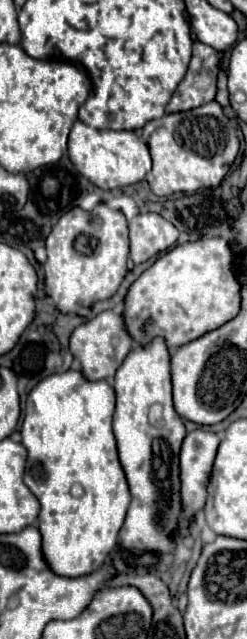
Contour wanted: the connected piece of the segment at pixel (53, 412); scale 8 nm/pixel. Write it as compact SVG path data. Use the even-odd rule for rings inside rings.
M77 370L47 376L27 396L21 426L23 446L29 450L25 484L41 504L43 558L59 576L87 576L105 564L131 502L111 430L113 412L113 388L105 380L85 380ZM75 484L83 488L81 496L71 494Z

